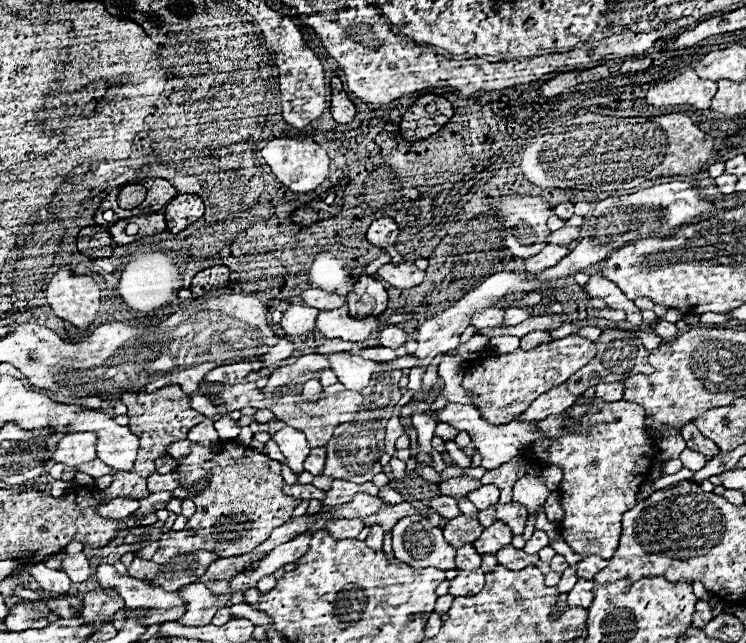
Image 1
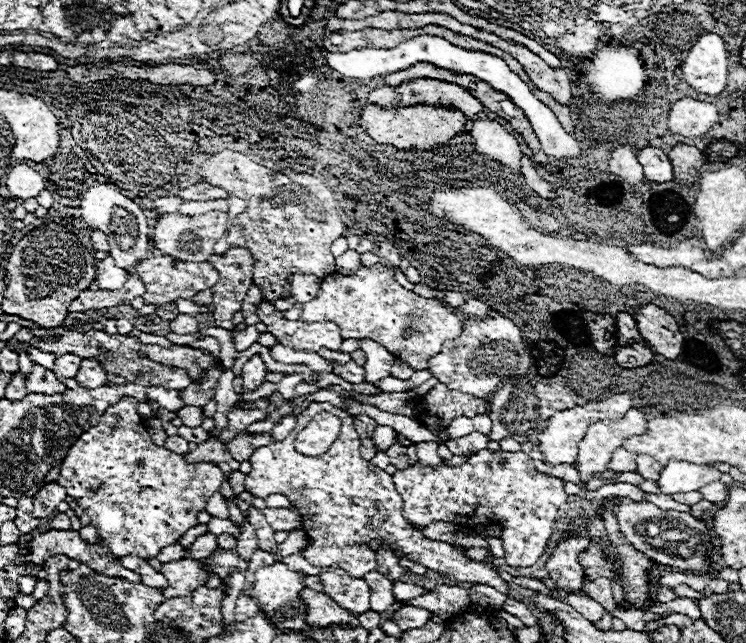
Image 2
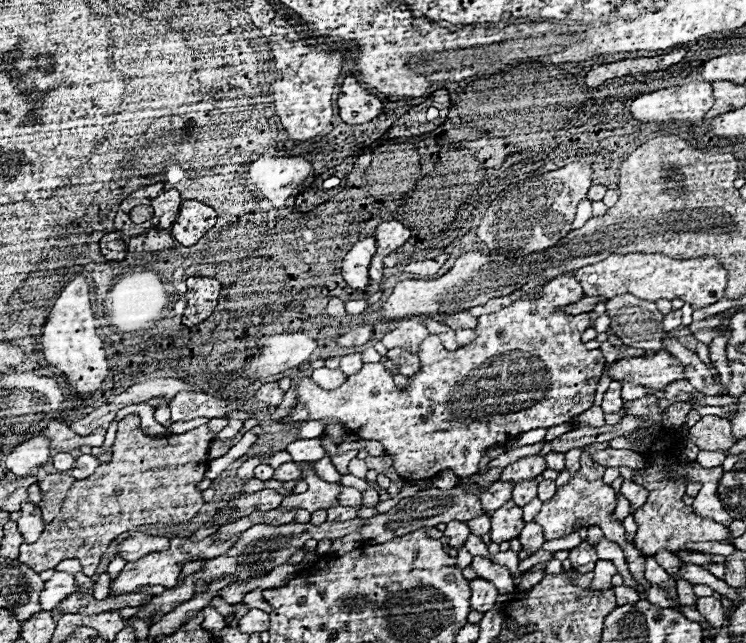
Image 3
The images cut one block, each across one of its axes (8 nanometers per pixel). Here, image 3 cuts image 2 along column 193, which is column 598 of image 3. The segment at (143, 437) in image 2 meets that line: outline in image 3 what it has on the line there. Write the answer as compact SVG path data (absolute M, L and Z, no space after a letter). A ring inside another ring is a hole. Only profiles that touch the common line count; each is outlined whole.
M584 452L580 456L580 470L570 478L570 482L562 488L556 490L554 498L550 498L548 502L544 502L542 510L536 514L534 522L542 526L544 530L544 538L546 540L556 540L556 538L564 538L564 536L570 536L574 532L578 532L580 528L590 528L590 526L598 526L602 528L604 532L604 538L606 540L612 540L616 542L624 554L626 554L626 562L630 566L630 572L644 582L644 556L632 546L632 542L628 542L628 536L626 536L626 530L622 526L622 522L614 520L614 508L616 508L616 492L612 490L612 486L604 484L602 482L602 474L604 474L606 468L602 468L600 464L596 464L592 460L592 454L590 452Z

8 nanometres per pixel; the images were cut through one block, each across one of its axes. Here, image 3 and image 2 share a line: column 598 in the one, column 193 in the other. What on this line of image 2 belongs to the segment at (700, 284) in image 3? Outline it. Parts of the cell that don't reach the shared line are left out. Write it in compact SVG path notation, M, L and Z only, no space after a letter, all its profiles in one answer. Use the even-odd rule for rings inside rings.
M150 256L146 260L140 260L134 268L146 286L144 304L166 304L178 298L190 300L198 292L212 288L220 278L218 270L210 262L182 262L174 260L172 256Z

